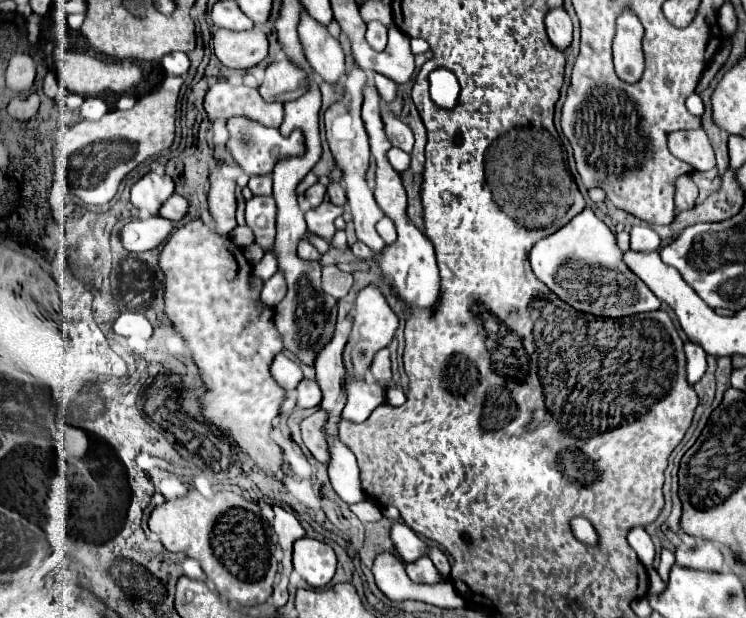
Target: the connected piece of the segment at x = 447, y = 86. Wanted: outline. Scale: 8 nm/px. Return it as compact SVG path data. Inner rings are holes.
M437 68L429 74L431 84L431 100L441 108L453 108L459 96L457 76L447 68Z

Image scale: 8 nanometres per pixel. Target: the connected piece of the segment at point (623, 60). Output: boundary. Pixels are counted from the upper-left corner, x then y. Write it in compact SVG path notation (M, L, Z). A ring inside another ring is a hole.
M627 10L617 20L617 34L613 40L615 72L623 82L637 82L645 70L645 58L641 50L643 26L639 18Z

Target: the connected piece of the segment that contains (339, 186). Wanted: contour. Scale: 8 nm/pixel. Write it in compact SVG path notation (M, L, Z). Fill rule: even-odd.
M329 182L329 186L327 186L327 196L329 196L329 200L331 200L333 204L337 204L337 206L347 204L347 196L345 196L345 186L343 186L343 182Z

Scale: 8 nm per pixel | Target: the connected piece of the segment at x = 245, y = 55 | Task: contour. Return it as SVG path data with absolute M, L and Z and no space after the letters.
M253 28L249 32L215 30L213 52L227 68L251 68L267 56L267 36Z

